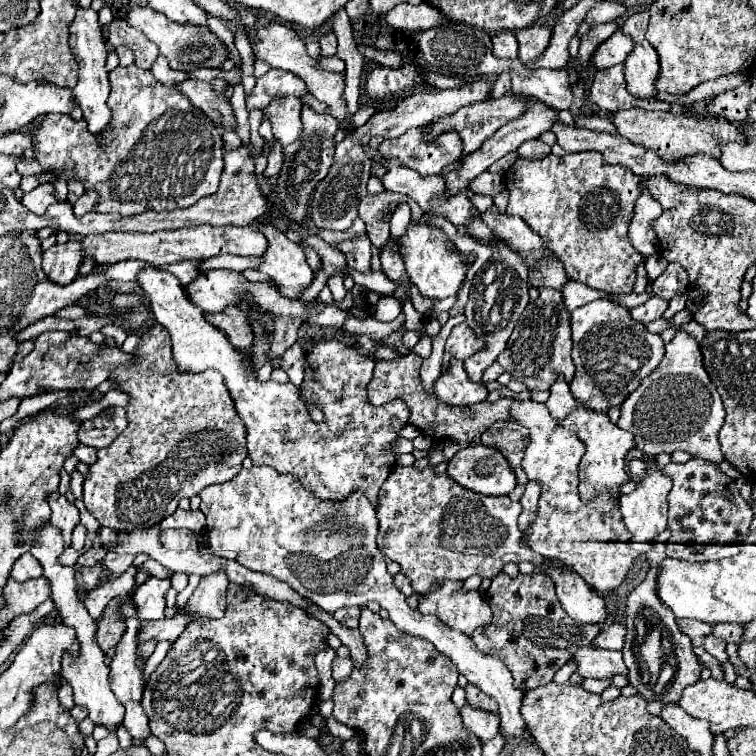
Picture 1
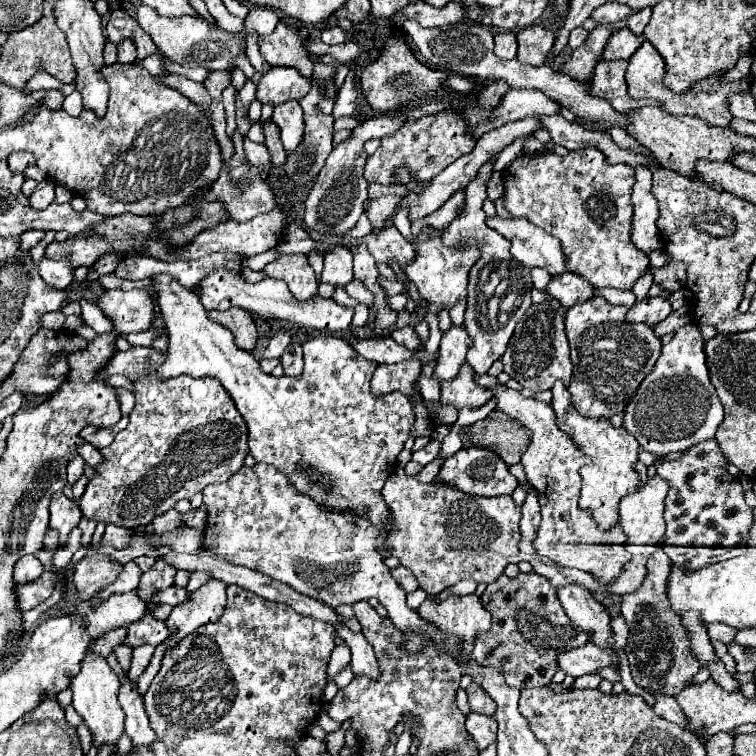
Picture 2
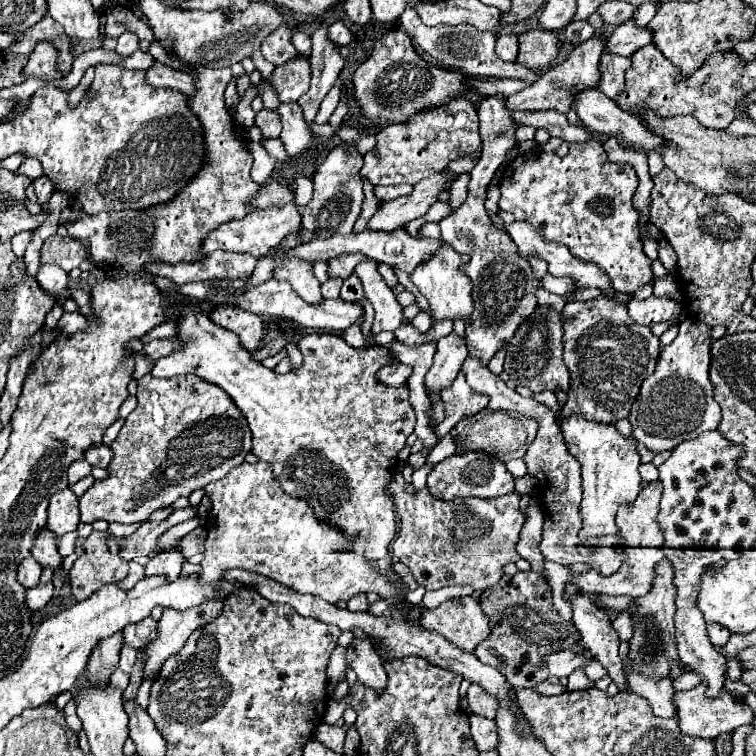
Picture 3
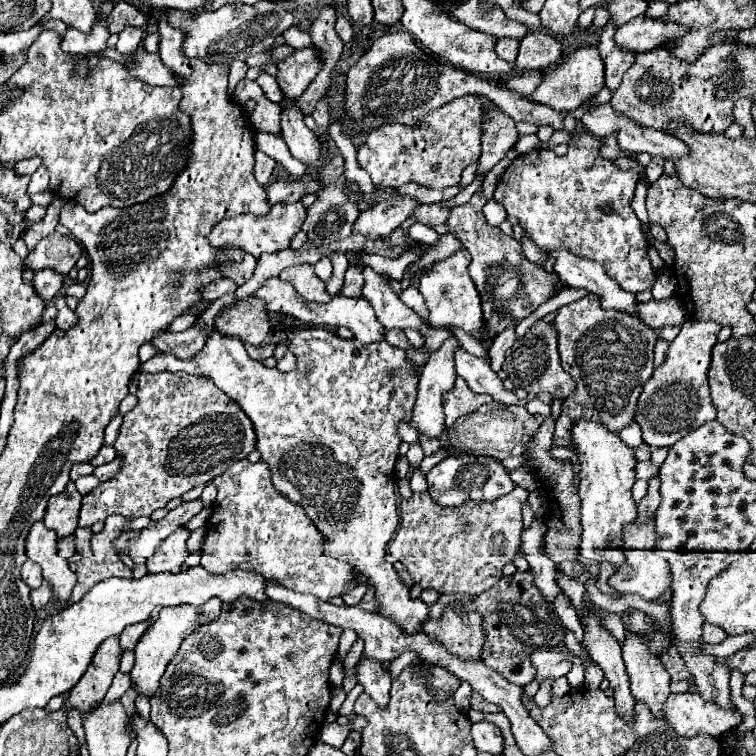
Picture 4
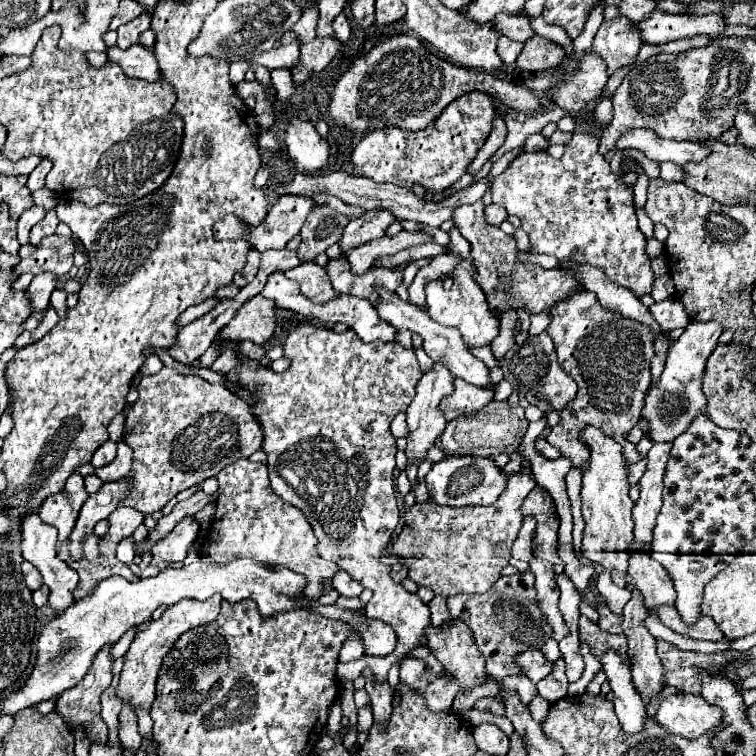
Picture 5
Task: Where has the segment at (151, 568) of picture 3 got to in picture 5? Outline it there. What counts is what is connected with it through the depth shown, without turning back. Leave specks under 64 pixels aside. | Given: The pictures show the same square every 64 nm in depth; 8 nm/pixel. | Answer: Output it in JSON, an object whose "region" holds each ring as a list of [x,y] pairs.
{"region":[[[186,516],[176,524],[176,528],[164,536],[164,540],[158,540],[152,548],[152,564],[160,570],[168,566],[168,562],[180,562],[188,554],[188,546],[198,538],[200,524],[194,516]]]}

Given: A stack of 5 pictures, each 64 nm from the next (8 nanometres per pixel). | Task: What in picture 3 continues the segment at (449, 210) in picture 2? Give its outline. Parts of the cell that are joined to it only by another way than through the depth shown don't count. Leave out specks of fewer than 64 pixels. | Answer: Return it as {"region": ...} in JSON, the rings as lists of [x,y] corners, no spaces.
{"region":[[[464,172],[464,176],[460,178],[456,178],[456,182],[452,184],[452,188],[450,188],[450,204],[452,204],[452,208],[458,208],[464,200],[466,200],[466,190],[468,190],[468,176],[470,176],[470,172]]]}

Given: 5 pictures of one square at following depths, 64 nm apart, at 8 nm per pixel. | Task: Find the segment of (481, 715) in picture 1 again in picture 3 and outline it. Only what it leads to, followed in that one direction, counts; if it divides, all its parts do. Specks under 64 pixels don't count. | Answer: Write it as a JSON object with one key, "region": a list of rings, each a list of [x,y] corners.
{"region":[[[470,716],[470,732],[472,738],[476,742],[476,748],[480,752],[488,752],[488,750],[496,750],[496,744],[500,744],[500,736],[496,732],[496,722],[484,716]]]}

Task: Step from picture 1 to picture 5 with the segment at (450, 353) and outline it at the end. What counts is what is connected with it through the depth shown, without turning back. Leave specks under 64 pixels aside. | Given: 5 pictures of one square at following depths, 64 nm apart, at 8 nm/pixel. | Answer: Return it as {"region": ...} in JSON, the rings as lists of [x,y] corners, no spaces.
{"region":[[[434,364],[434,368],[430,372],[424,372],[424,376],[418,382],[418,392],[412,400],[412,404],[406,410],[406,424],[408,424],[408,434],[406,434],[406,456],[408,456],[408,466],[410,464],[418,464],[426,458],[428,450],[434,446],[436,438],[442,434],[444,426],[446,426],[446,418],[442,416],[442,412],[438,410],[438,404],[444,396],[448,396],[448,392],[452,392],[454,384],[452,384],[452,374],[448,372],[446,366],[442,364]]]}

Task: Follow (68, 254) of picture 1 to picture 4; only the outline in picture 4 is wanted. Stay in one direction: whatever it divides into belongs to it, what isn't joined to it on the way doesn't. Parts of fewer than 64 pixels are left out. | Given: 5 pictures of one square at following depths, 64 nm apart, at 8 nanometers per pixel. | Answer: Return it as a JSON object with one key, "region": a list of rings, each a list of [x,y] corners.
{"region":[[[46,268],[46,270],[40,270],[40,272],[34,274],[32,284],[34,284],[36,294],[38,294],[46,304],[50,304],[52,298],[60,292],[60,288],[62,288],[62,284],[64,284],[64,276],[58,274],[58,272],[54,272],[54,270],[50,270],[50,268]]]}

